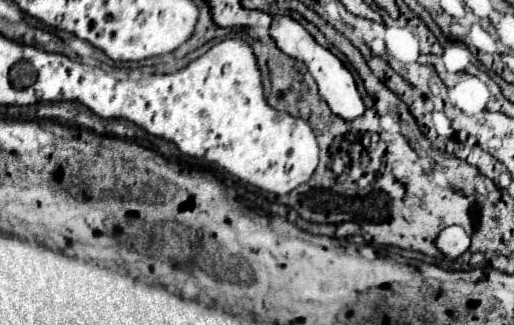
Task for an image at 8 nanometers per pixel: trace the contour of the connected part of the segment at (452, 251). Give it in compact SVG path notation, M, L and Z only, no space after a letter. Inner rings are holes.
M452 225L452 227L446 227L444 231L440 231L440 235L436 237L436 247L444 257L456 259L470 247L470 237L466 235L466 231L462 227Z

